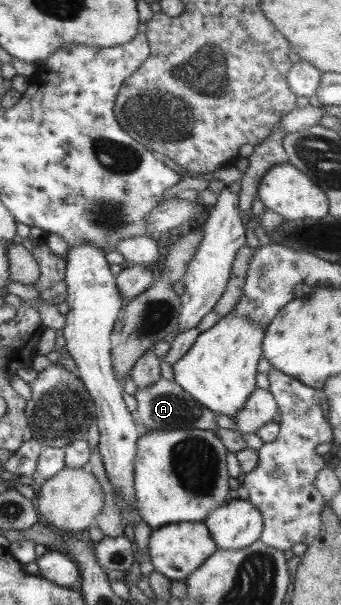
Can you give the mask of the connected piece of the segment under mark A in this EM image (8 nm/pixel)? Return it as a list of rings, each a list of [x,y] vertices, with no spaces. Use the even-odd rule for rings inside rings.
[[[160,376],[153,385],[136,389],[133,397],[136,400],[135,422],[141,428],[141,432],[195,428],[211,430],[216,427],[214,413],[199,405],[199,402],[185,393],[174,380]]]

